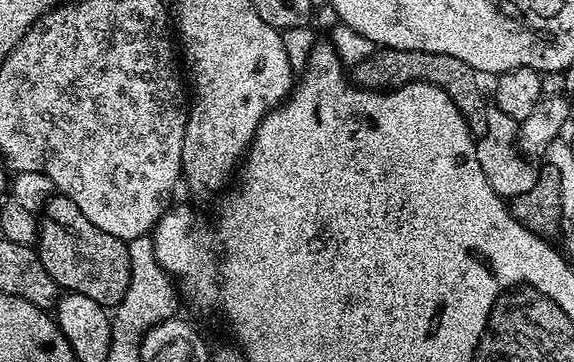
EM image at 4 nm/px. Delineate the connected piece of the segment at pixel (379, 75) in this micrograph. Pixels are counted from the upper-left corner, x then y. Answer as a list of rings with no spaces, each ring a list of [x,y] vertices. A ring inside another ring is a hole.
[[[375,48],[373,55],[353,66],[352,81],[363,89],[398,89],[402,85],[411,85],[423,81],[429,85],[440,87],[452,99],[452,103],[460,111],[466,125],[475,138],[485,138],[488,131],[488,97],[478,90],[479,74],[475,73],[464,59],[456,59],[452,55],[440,55],[436,51],[404,51],[403,49]]]

